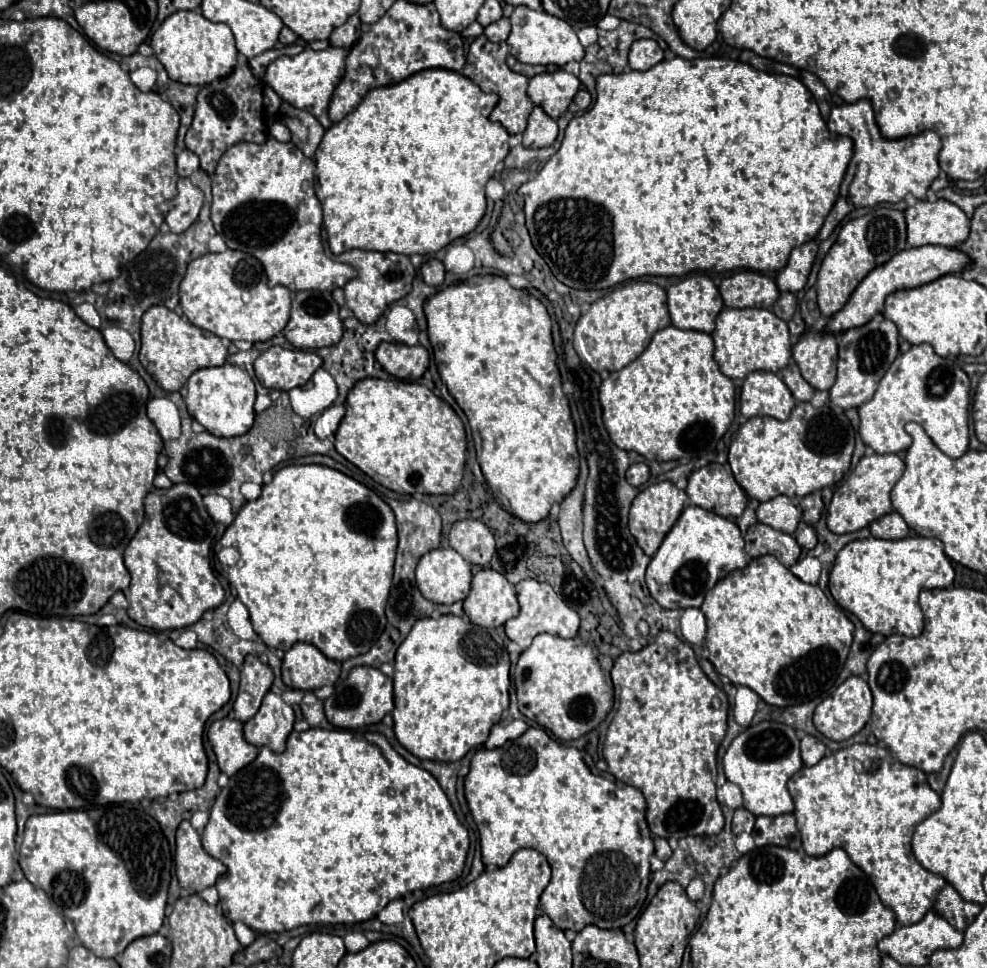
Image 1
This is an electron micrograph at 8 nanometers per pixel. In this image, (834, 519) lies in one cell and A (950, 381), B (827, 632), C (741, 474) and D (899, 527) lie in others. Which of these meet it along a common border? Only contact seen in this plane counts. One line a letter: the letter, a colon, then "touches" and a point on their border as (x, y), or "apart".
A: touches (885, 453)
B: apart
C: touches (843, 478)
D: touches (879, 517)

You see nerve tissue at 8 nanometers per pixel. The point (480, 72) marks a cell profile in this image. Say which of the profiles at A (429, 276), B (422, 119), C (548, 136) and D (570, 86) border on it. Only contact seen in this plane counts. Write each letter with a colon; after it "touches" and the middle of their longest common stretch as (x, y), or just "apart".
A: apart
B: touches (494, 107)
C: touches (527, 119)
D: touches (528, 95)

